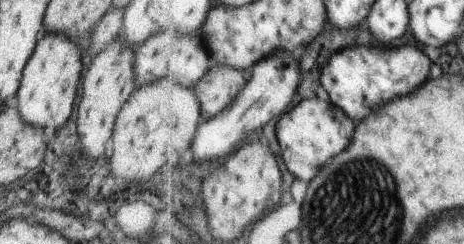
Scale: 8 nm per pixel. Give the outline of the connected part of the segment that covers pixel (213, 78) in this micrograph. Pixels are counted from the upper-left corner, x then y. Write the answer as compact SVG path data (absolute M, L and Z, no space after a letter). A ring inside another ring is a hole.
M213 64L194 87L202 107L202 116L212 119L229 108L243 91L247 79L243 70L227 64Z

